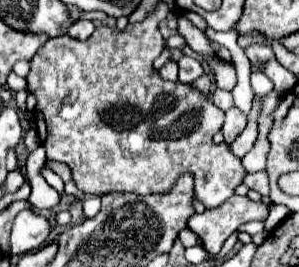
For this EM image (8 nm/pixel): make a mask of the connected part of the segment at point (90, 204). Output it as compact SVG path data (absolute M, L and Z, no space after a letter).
M93 197L83 201L83 212L87 218L94 217L101 209L101 198Z

